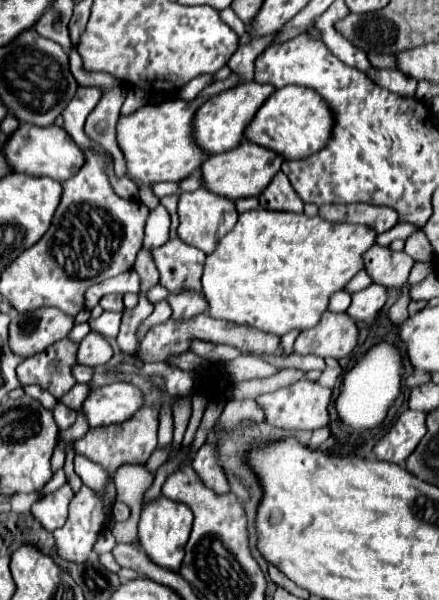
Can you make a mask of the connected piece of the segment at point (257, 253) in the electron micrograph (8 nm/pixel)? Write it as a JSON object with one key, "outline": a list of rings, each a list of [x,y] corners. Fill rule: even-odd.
{"outline":[[[257,207],[253,211],[245,211],[245,213],[239,215],[239,221],[233,227],[233,231],[229,231],[221,239],[219,247],[211,255],[207,255],[207,261],[205,261],[205,267],[203,267],[203,277],[201,277],[201,287],[203,287],[205,297],[209,299],[209,315],[215,317],[215,319],[227,319],[227,321],[235,321],[235,323],[249,323],[249,325],[253,325],[261,331],[267,331],[267,333],[273,333],[273,335],[285,335],[291,329],[315,327],[319,323],[323,311],[329,305],[329,297],[335,291],[341,291],[349,283],[349,279],[365,267],[363,253],[371,245],[375,245],[375,239],[377,239],[377,235],[373,235],[373,231],[369,231],[369,227],[353,227],[353,223],[329,223],[327,219],[321,219],[319,215],[307,217],[305,213],[297,215],[297,213],[285,213],[285,211],[265,211],[263,207]]]}

